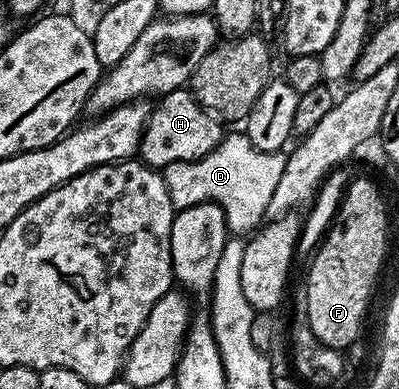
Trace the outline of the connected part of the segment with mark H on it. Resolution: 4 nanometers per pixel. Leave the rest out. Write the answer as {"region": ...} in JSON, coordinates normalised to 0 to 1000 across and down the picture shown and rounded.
{"region":[[[466,224],[416,237],[391,267],[376,280],[343,393],[346,409],[376,432],[406,437],[434,416],[501,411],[559,362],[561,321],[506,278]]]}

